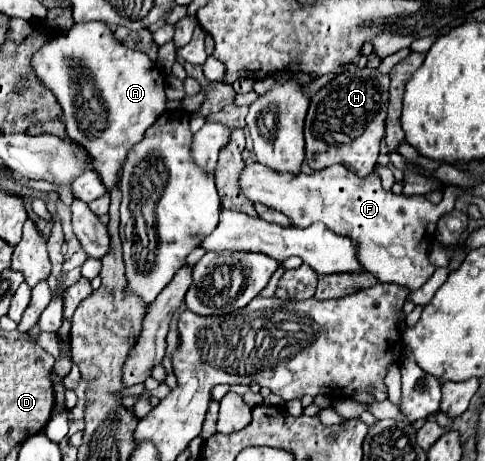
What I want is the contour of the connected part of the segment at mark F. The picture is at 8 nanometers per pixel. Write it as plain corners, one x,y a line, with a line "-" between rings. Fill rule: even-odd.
261,163
247,165
243,171
243,193
253,203
263,203
283,211
295,227
309,227
315,221
325,223
337,235
349,237
357,249
357,259
365,271
379,279
379,283
397,283
409,291
419,289
435,271
429,261
429,249
435,241
435,227
439,217
453,211
457,197
455,187
443,191
443,201
433,205
423,195
393,195
381,187
379,173
359,179
343,165
333,165
311,175
279,173

